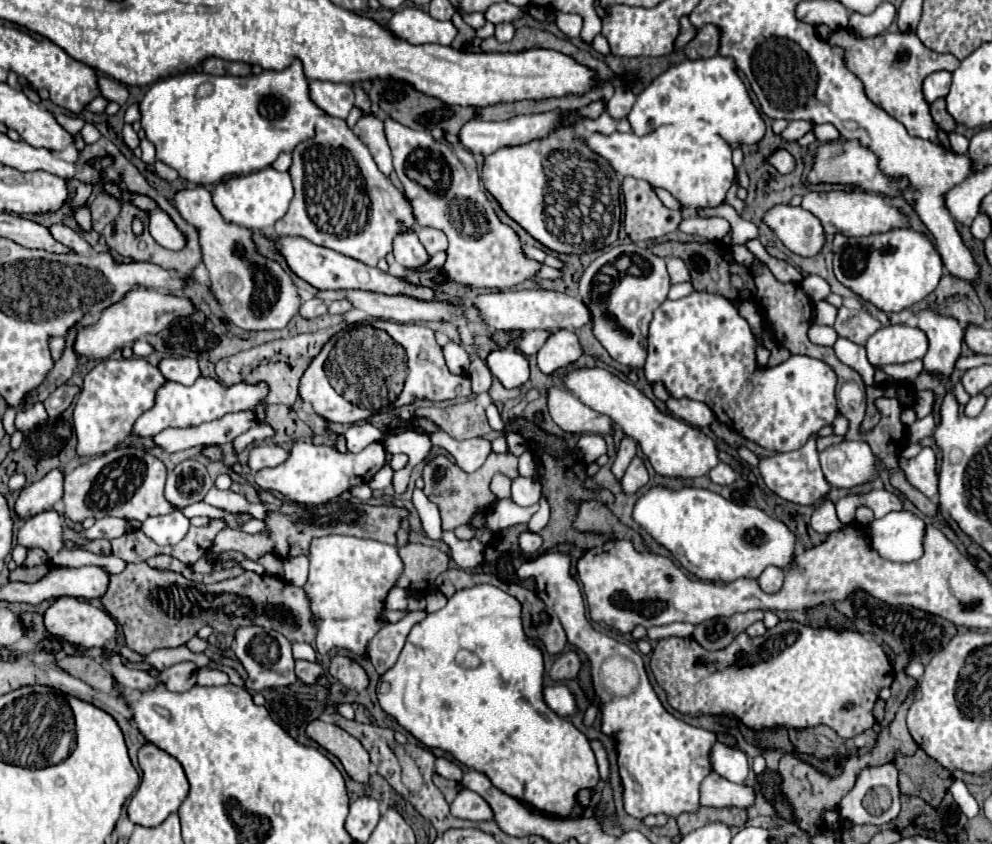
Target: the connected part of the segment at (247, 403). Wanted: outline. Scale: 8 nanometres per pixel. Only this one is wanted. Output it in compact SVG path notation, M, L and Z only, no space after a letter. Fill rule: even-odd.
M200 375L194 385L186 387L174 381L166 381L164 385L158 387L156 391L156 403L150 411L142 413L134 425L132 425L132 435L136 437L152 437L168 427L196 427L214 419L220 419L228 413L240 413L240 411L256 411L260 403L264 403L266 395L270 393L268 383L256 381L256 383L234 383L234 385L224 385L218 379L204 377Z

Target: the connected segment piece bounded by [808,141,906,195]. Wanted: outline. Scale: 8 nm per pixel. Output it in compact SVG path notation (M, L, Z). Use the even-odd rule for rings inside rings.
M854 141L822 145L816 151L816 161L812 165L812 171L808 173L808 183L832 183L832 185L852 183L852 185L858 185L862 191L874 191L882 195L902 195L902 191L906 189L906 179L900 179L900 181L886 179L878 169L876 155L872 151L866 151L866 147Z

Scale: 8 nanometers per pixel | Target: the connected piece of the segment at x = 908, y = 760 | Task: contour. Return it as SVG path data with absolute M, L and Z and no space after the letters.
M922 749L914 755L894 755L894 765L900 771L900 791L904 795L922 797L932 807L938 807L952 785L952 773L930 759Z

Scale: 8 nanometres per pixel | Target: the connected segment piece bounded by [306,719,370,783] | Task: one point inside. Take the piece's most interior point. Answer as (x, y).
(348, 749)

